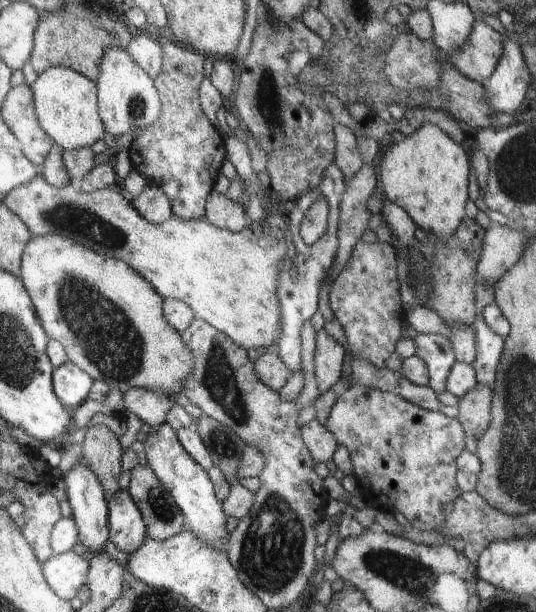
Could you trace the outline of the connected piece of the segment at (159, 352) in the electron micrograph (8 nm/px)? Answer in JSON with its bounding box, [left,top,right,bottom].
[20,234,194,395]

